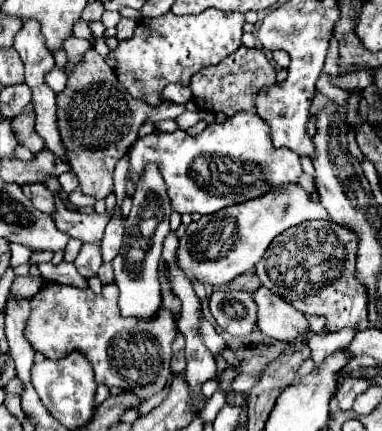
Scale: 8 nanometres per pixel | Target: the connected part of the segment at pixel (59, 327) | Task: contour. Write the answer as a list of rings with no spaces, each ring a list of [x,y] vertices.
[[[50,283],[40,289],[30,299],[30,317],[26,321],[26,339],[34,351],[42,353],[48,359],[62,359],[72,351],[80,351],[94,367],[94,381],[106,387],[120,387],[122,391],[130,391],[138,395],[142,401],[148,401],[152,395],[160,393],[170,379],[170,359],[172,359],[172,341],[176,337],[176,321],[172,311],[164,305],[152,319],[138,317],[122,317],[118,309],[118,287],[116,283],[108,283],[100,293],[90,289],[78,289],[72,285]]]

